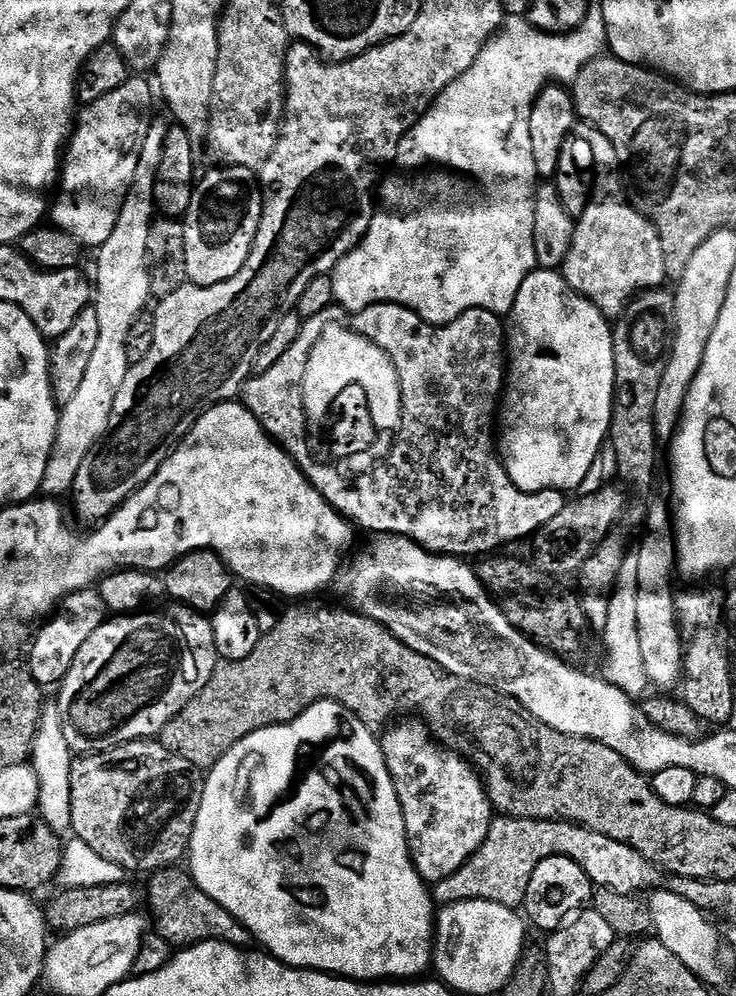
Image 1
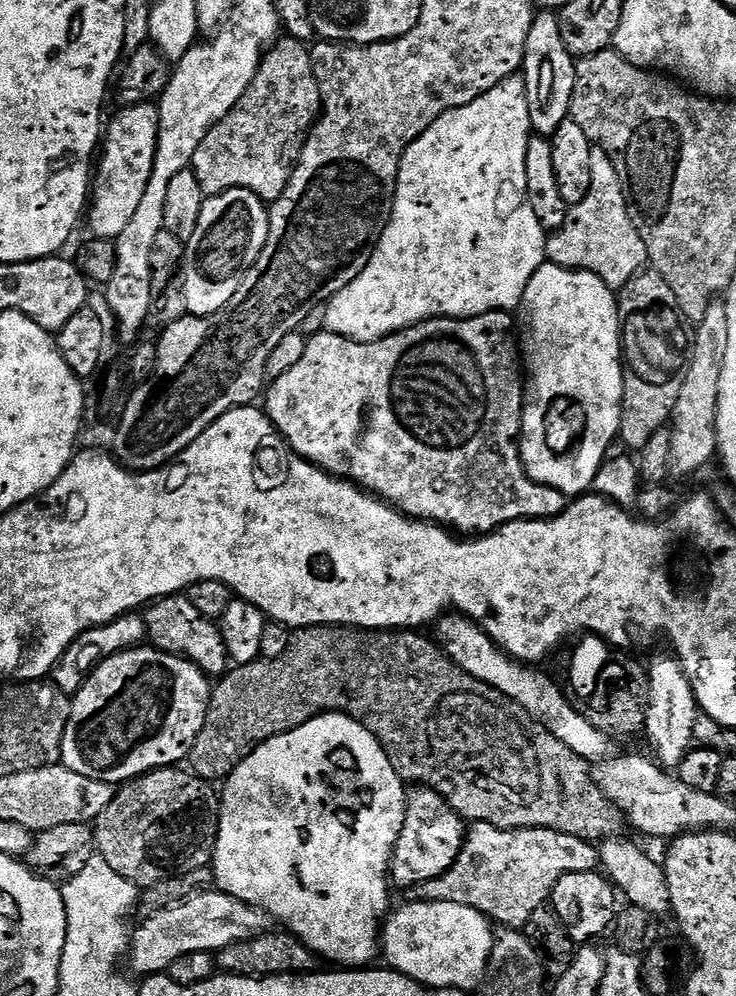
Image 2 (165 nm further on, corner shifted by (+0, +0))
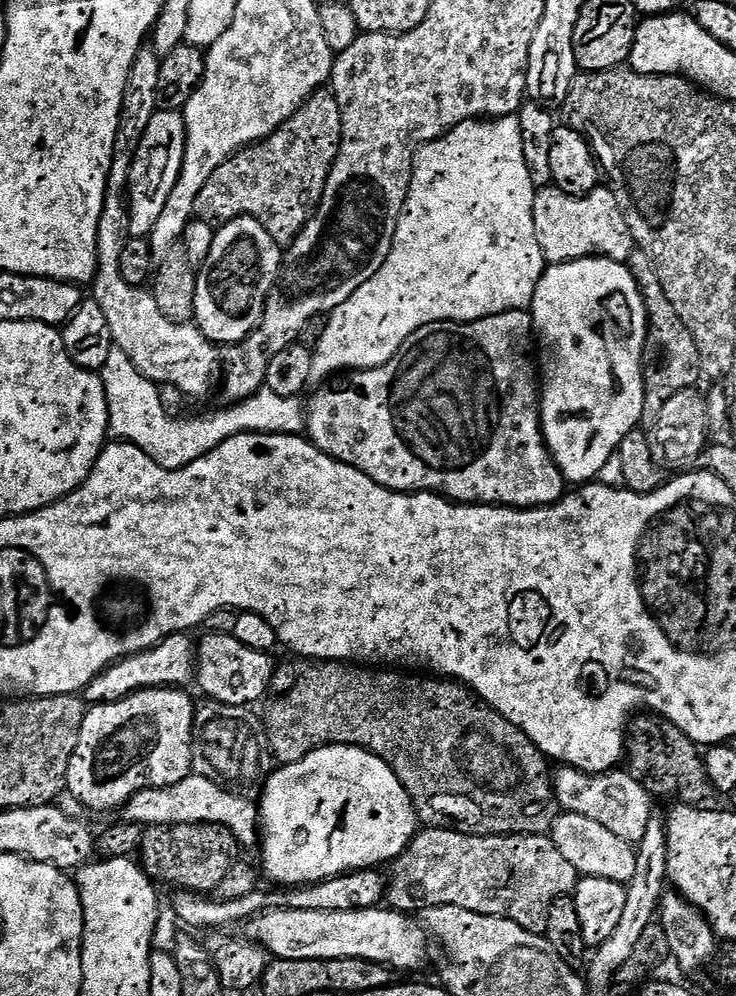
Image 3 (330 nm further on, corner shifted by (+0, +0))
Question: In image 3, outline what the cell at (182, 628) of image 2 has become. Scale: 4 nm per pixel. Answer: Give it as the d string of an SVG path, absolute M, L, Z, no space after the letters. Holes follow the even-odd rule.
M224 630L209 631L209 636L204 636L194 648L194 680L195 683L200 683L202 691L208 695L209 701L218 704L229 704L230 706L245 706L255 705L255 700L260 700L265 695L269 695L272 686L272 675L276 669L276 664L273 657L266 652L258 650L250 650L250 646L242 646L242 642L238 642L238 638L229 634Z

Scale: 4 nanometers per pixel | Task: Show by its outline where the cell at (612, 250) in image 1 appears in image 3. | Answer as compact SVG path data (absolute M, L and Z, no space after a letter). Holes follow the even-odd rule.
M555 186L539 189L532 213L538 246L542 246L542 254L549 265L562 264L566 260L587 260L589 258L624 262L634 251L634 241L626 226L626 218L618 206L618 198L614 198L612 189L607 186L598 186L585 196L571 196Z

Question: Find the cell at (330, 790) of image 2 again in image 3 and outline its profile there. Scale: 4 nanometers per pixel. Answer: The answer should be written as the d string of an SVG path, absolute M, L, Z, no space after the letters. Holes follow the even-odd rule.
M328 744L324 748L316 748L298 762L275 770L277 772L273 776L271 773L263 781L264 793L258 797L259 827L262 829L262 839L258 844L259 867L263 879L273 880L276 883L273 885L316 884L319 880L329 880L346 872L387 865L405 852L418 831L416 808L402 782L398 782L394 770L390 770L382 758L365 748Z

